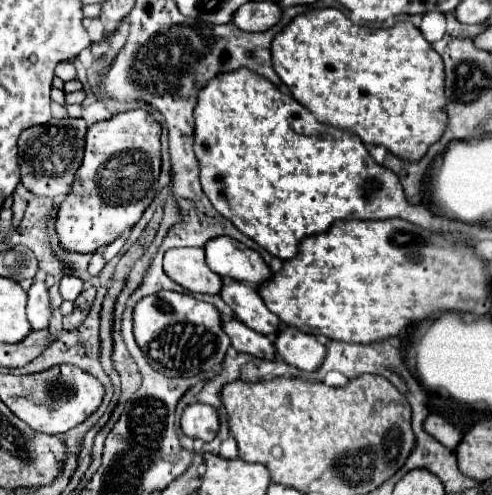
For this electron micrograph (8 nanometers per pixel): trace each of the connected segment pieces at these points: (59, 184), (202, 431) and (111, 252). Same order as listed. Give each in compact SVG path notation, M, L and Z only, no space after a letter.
M63 117L63 121L35 125L21 133L19 137L19 167L21 167L21 183L27 191L39 197L59 199L69 193L69 185L75 177L83 161L85 151L85 131L87 125L83 119Z
M203 403L187 405L181 415L181 431L193 439L213 441L219 431L219 419L215 409Z
M125 234L121 237L119 237L119 239L116 239L110 245L108 245L108 247L106 248L106 250L103 253L103 257L106 261L110 261L113 257L115 257L119 253L119 251L125 244L127 236L128 236L128 234Z

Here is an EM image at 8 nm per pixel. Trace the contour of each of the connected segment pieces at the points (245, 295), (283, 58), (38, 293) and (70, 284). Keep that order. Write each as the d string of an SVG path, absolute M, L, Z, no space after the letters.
M223 279L219 295L233 309L235 317L243 321L247 327L263 335L275 335L279 331L279 317L265 307L255 287L249 287L241 281L237 283Z
M325 7L325 9L311 9L309 13L297 15L281 33L275 35L273 43L271 43L271 59L273 59L273 69L275 73L281 77L281 81L289 87L291 95L305 107L309 109L317 121L321 123L329 123L341 129L351 129L353 133L357 133L361 137L363 143L367 145L385 145L393 155L399 155L401 159L409 159L409 161L419 161L427 147L435 141L439 141L439 137L443 135L445 123L447 123L447 113L445 113L445 93L443 93L443 61L439 57L439 53L431 47L431 43L421 35L421 31L409 23L409 21L401 21L389 29L367 29L367 27L357 27L353 25L339 9L335 7Z
M43 281L33 283L27 291L27 319L31 321L31 331L47 329L51 317L49 309L49 293Z
M65 275L59 281L59 295L63 297L63 301L75 301L75 297L81 293L81 285L83 285L83 281L79 277Z

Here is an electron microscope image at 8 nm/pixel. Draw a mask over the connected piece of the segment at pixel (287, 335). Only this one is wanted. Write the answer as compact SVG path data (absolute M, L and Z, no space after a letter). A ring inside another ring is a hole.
M281 327L273 345L285 363L303 371L315 371L325 357L325 345L319 343L315 335L297 331L293 327Z

